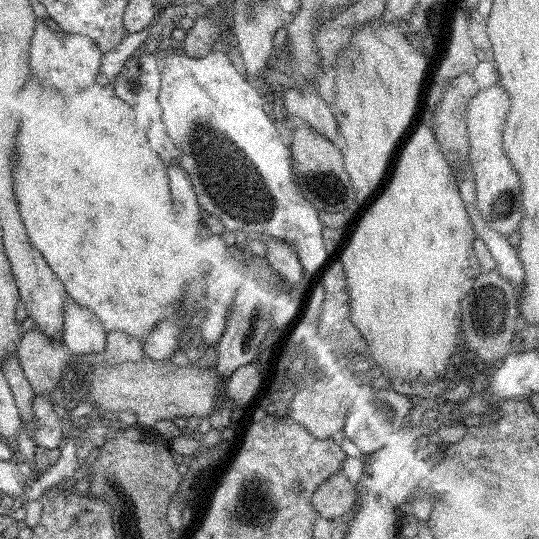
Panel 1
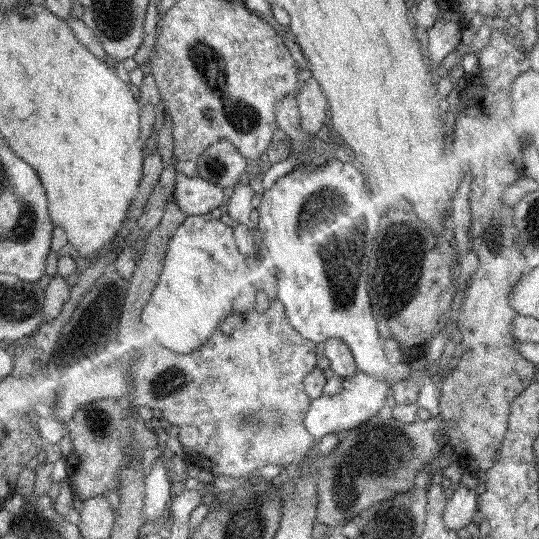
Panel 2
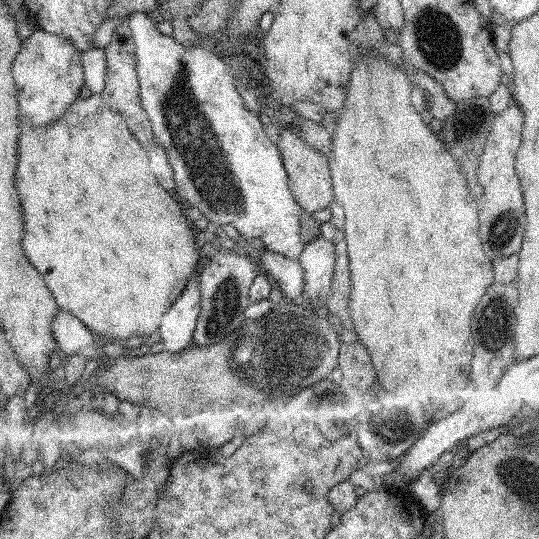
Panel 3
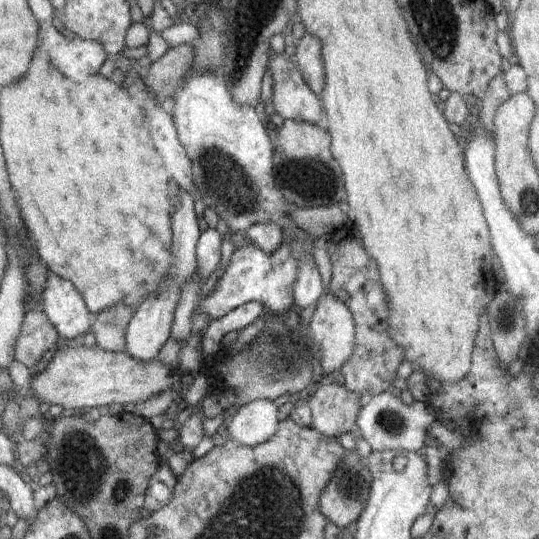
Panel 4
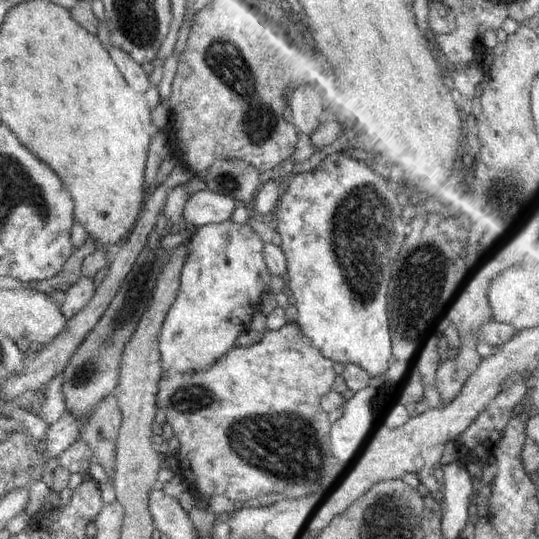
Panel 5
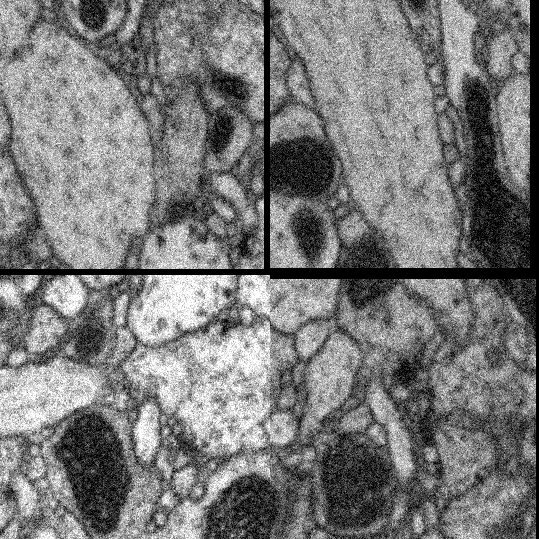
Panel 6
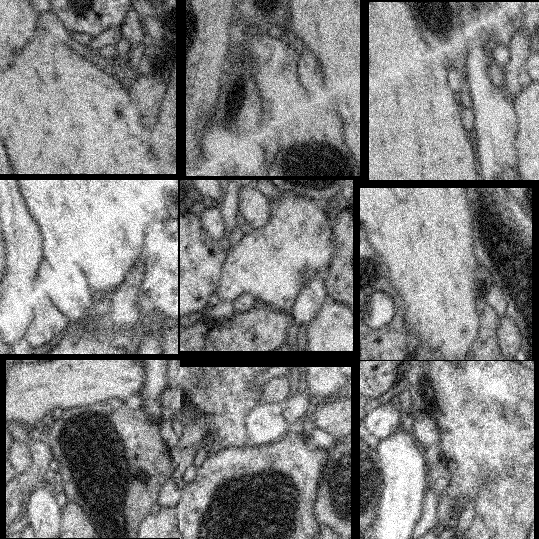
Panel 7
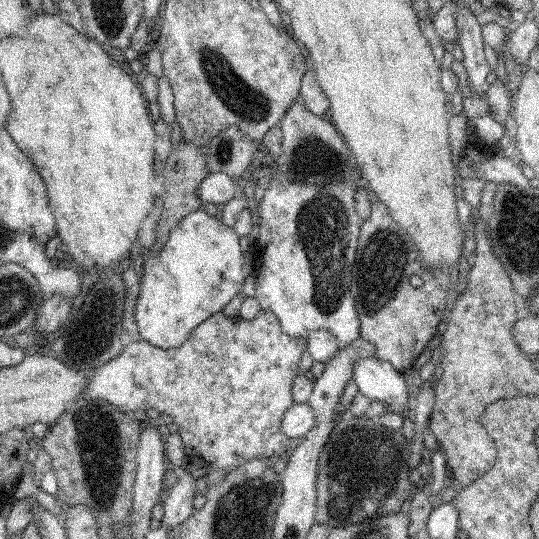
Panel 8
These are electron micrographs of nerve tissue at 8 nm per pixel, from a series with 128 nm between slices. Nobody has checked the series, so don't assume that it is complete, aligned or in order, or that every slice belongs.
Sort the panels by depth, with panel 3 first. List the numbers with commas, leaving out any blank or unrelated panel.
3, 1, 4, 7, 6, 8, 2, 5

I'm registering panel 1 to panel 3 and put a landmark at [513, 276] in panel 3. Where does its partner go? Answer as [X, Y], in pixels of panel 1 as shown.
[503, 266]

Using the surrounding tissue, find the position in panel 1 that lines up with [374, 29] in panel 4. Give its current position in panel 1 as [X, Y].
[383, 30]

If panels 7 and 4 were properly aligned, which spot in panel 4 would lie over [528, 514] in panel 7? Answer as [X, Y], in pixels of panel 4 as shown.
[529, 516]

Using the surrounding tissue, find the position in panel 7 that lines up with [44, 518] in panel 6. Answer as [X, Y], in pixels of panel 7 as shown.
[54, 508]

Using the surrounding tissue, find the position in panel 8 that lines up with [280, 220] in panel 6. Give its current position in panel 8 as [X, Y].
[290, 222]

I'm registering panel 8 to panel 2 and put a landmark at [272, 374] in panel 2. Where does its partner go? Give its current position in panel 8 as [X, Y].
[265, 378]

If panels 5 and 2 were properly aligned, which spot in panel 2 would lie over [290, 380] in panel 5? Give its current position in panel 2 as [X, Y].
[280, 362]

